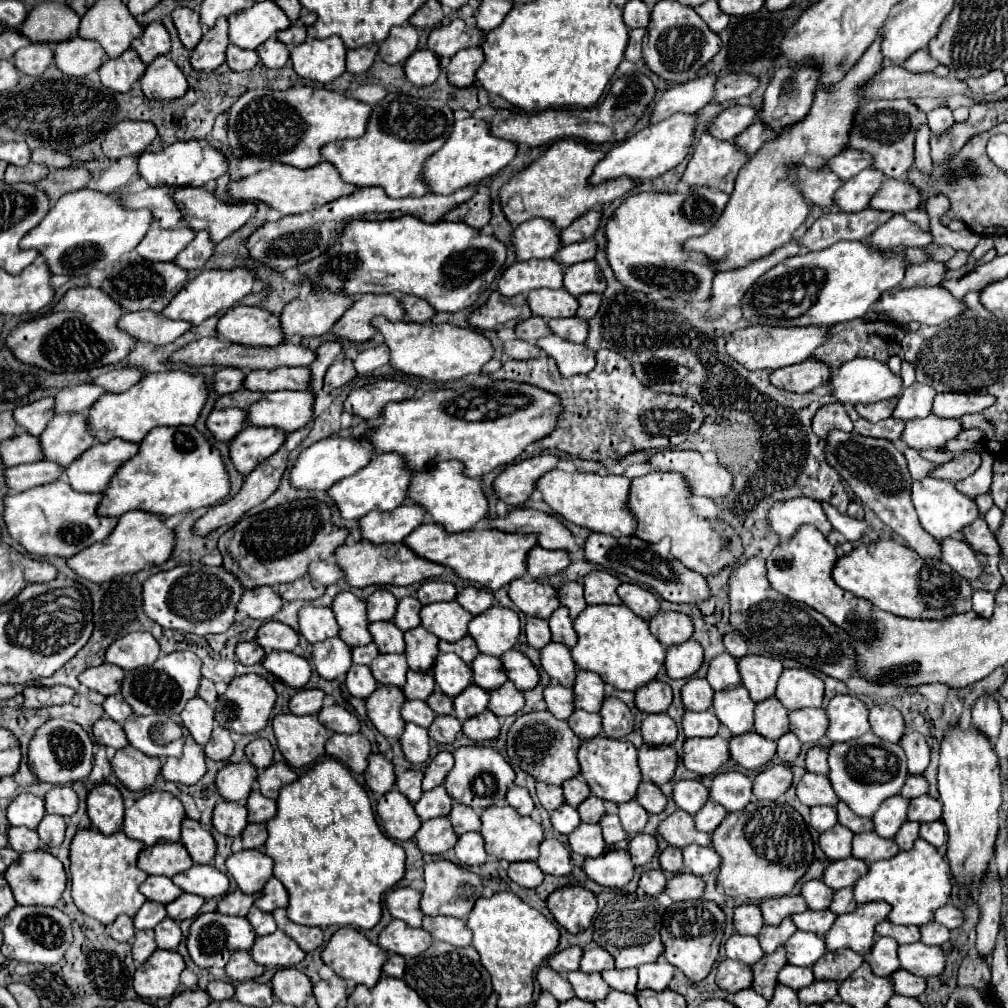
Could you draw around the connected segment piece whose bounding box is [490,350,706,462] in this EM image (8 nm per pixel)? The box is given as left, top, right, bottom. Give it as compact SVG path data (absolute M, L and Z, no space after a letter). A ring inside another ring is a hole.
M600 350L596 352L596 358L598 362L592 372L576 374L570 378L560 374L556 362L550 356L522 362L506 360L498 372L490 374L490 378L536 384L538 388L560 396L564 404L564 420L560 420L556 432L546 436L540 444L544 448L556 448L572 456L580 456L582 460L620 460L640 450L676 448L690 434L696 434L704 424L706 414L690 396L652 392L640 384L632 364L612 350Z

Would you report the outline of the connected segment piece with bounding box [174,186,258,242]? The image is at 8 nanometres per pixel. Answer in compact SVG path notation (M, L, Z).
M188 186L188 188L178 188L174 192L174 200L178 206L182 206L184 218L192 230L208 230L210 238L214 242L222 242L230 234L234 234L240 226L244 226L252 216L256 216L258 208L252 202L236 202L236 200L218 200L212 190L206 190L204 186Z

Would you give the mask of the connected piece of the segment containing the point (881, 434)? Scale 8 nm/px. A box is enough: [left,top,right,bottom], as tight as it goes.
[848,408,906,442]

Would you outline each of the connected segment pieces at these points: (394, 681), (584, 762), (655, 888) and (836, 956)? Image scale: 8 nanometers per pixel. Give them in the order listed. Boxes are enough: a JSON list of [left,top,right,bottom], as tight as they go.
[[370,654,408,686],[578,736,642,804],[638,870,666,896],[814,950,864,982]]

